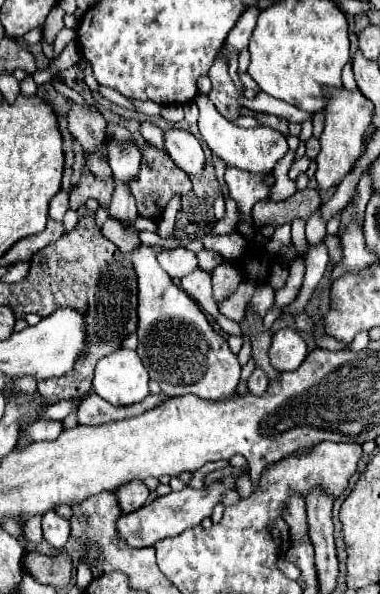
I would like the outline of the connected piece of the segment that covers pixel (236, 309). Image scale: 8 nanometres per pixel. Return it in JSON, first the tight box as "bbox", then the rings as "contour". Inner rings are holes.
{"bbox":[218,281,256,321],"contour":[[[246,281],[240,283],[238,291],[236,291],[232,297],[228,297],[224,303],[218,305],[219,312],[224,313],[224,315],[226,315],[228,319],[232,319],[232,321],[242,321],[242,319],[244,319],[244,307],[246,307],[246,303],[248,303],[250,297],[252,297],[254,287],[256,287],[256,285],[252,285],[252,283],[246,285]]]}

